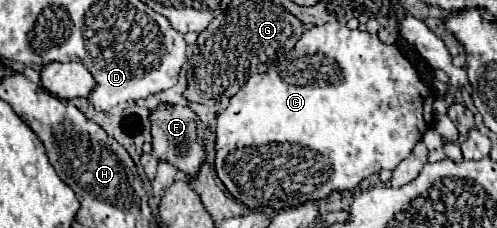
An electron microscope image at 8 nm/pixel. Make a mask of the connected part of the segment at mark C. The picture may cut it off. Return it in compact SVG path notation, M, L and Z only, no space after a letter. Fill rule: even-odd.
M328 22L322 26L312 26L304 30L296 46L288 52L284 66L278 70L268 70L264 74L254 74L248 78L248 82L230 98L230 104L226 110L218 114L216 122L216 172L218 178L224 182L228 192L244 202L250 210L256 208L272 208L272 210L284 210L284 208L294 208L300 206L308 200L322 200L328 198L332 192L342 192L342 190L354 190L364 178L378 174L380 170L394 170L404 158L410 156L412 148L422 140L422 136L432 128L434 124L434 90L426 86L416 68L400 54L396 44L384 44L376 34L368 34L366 30L350 30L340 22Z

